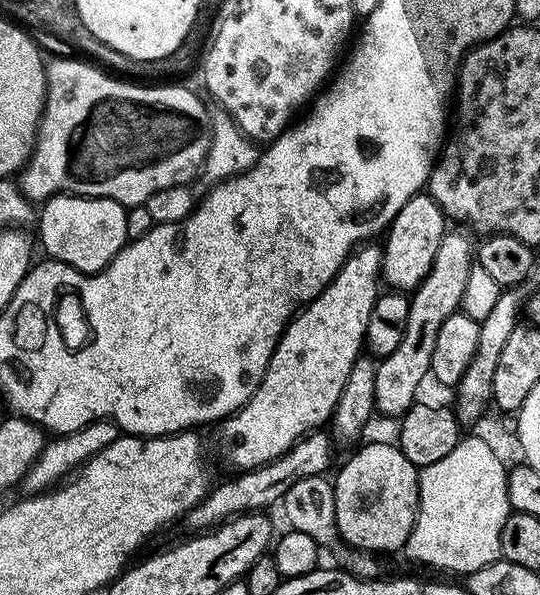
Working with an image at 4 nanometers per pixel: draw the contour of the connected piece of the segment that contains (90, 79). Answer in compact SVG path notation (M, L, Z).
M55 58L46 63L47 99L43 101L39 131L35 134L31 156L17 178L24 197L42 204L54 194L79 194L83 198L117 200L130 208L146 204L153 192L194 183L211 143L213 118L207 115L202 100L193 91L175 86L179 84L136 84L120 80L87 62Z

